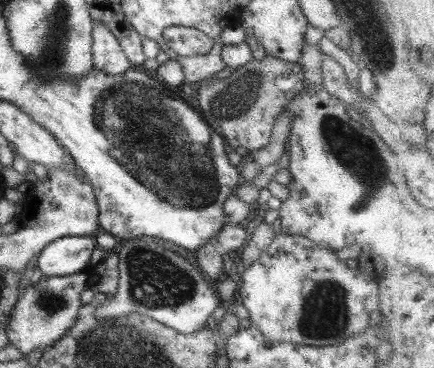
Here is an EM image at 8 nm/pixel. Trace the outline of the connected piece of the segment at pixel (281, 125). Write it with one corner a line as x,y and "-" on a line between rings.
283,110
283,112
277,116
269,144
259,150
250,152
253,163
258,164
261,169
266,169
267,166
277,163
279,159
287,153
291,118
293,118
293,115

